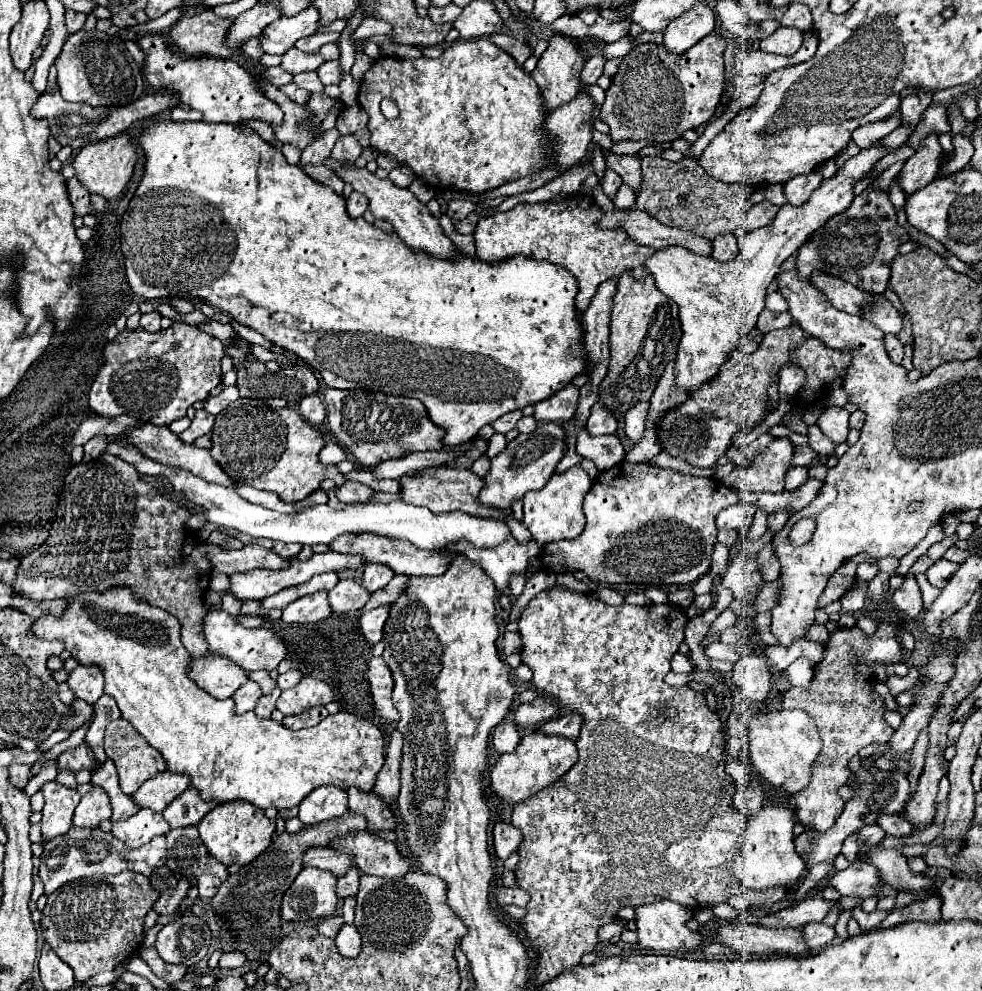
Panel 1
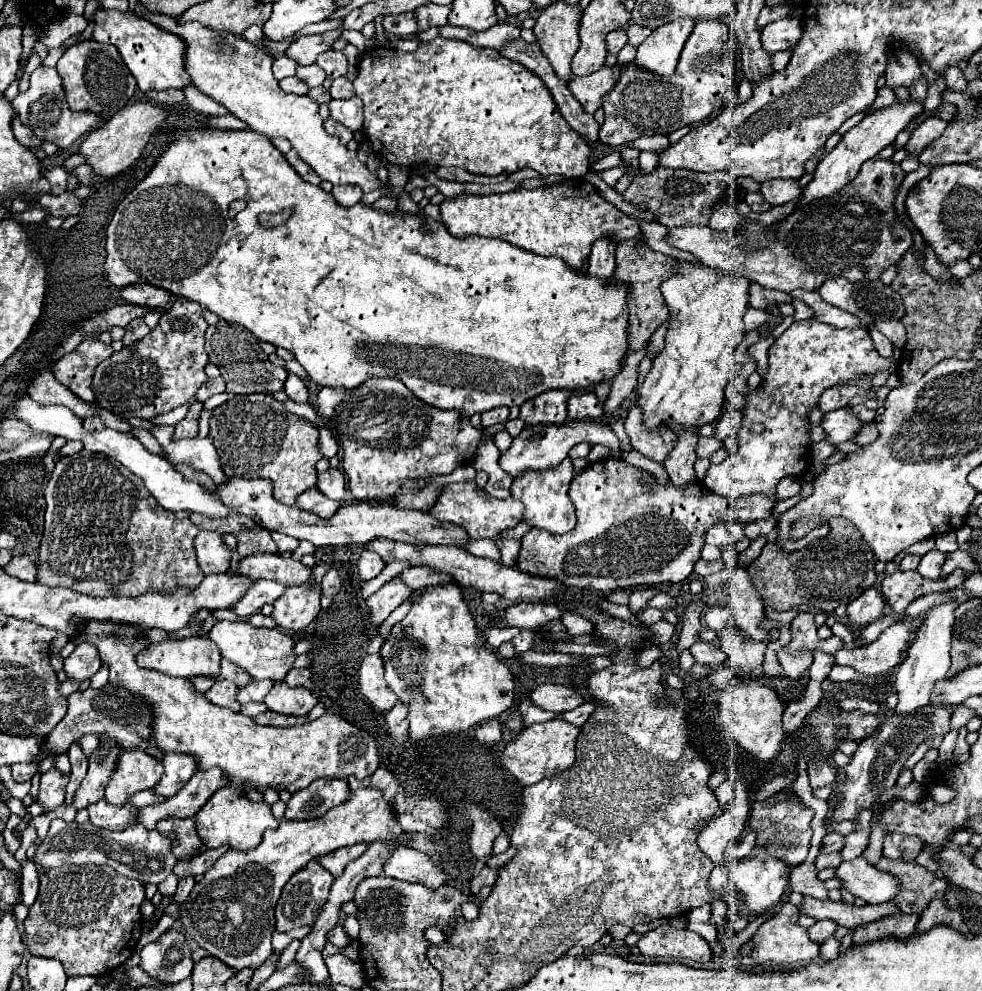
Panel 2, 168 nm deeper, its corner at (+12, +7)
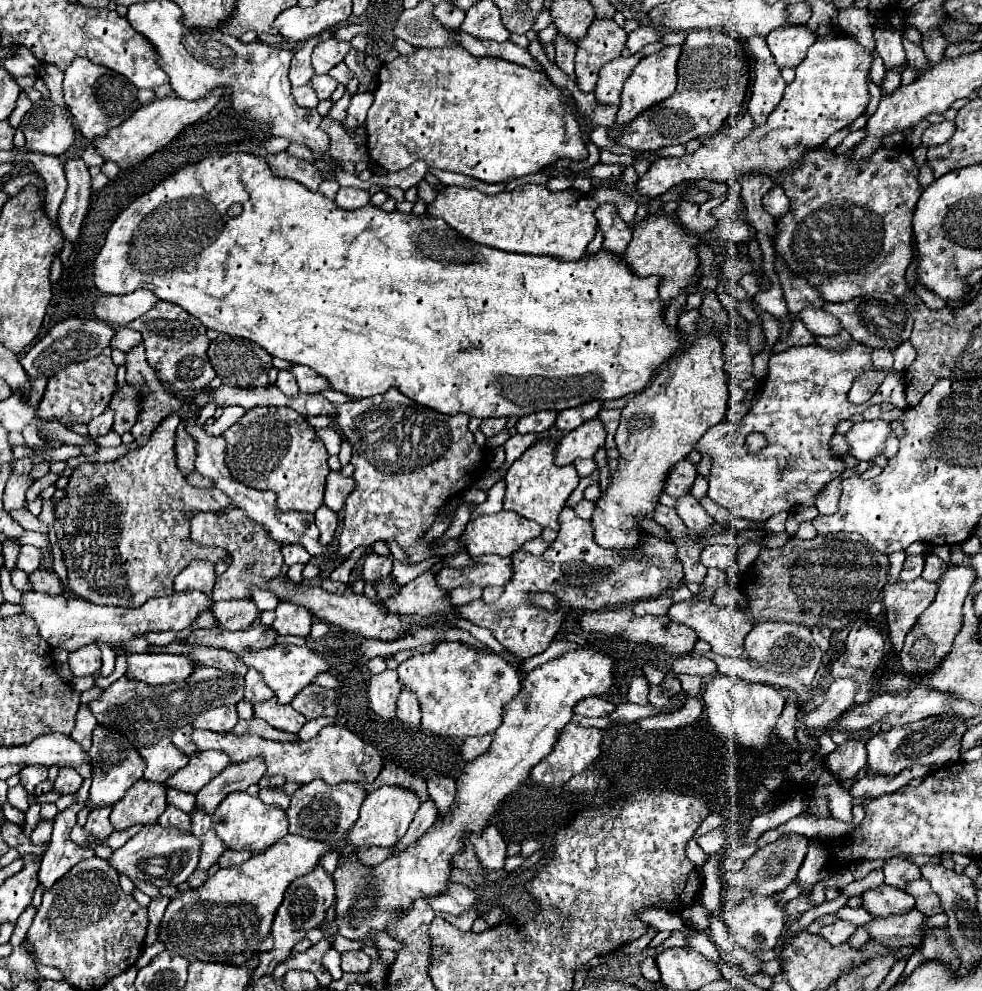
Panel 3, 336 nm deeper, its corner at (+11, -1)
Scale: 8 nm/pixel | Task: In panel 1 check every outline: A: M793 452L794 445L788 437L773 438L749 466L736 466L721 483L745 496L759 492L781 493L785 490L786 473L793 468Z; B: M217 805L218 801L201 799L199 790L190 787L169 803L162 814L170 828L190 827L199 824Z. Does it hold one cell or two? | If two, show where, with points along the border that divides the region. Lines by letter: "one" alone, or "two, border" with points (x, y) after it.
A: one
B: one

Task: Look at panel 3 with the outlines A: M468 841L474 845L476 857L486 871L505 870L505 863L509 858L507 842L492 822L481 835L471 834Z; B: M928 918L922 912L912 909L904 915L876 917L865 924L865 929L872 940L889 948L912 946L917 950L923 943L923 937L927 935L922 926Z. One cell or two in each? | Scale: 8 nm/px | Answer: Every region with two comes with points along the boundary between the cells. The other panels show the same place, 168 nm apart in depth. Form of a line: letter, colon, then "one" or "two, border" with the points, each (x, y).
A: one
B: one

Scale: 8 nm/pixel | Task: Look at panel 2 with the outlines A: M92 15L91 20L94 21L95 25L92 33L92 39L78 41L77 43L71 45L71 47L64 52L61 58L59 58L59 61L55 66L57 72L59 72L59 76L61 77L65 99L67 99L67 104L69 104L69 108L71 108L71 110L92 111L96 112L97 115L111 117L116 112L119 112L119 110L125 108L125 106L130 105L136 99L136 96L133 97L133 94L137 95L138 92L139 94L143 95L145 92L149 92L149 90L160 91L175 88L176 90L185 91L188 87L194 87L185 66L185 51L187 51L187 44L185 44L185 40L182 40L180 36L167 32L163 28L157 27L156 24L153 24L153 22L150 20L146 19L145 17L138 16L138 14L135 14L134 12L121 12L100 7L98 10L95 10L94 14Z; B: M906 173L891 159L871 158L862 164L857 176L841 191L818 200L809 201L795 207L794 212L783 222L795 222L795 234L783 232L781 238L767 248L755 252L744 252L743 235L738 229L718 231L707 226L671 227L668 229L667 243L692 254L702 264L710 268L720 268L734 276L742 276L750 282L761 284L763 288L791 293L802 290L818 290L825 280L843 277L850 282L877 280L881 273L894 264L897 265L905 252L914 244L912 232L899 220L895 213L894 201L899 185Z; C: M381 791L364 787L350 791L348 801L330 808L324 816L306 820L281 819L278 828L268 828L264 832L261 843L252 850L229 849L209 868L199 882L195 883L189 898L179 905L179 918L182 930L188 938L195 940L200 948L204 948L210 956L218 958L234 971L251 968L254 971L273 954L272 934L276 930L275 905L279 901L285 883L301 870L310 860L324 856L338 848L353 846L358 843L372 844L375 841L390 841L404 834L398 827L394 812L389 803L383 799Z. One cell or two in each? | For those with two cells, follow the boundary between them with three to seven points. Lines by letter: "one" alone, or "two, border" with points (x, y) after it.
A: two, border (92, 39), (112, 43), (117, 48), (120, 58), (135, 80), (137, 92)
B: one
C: one

